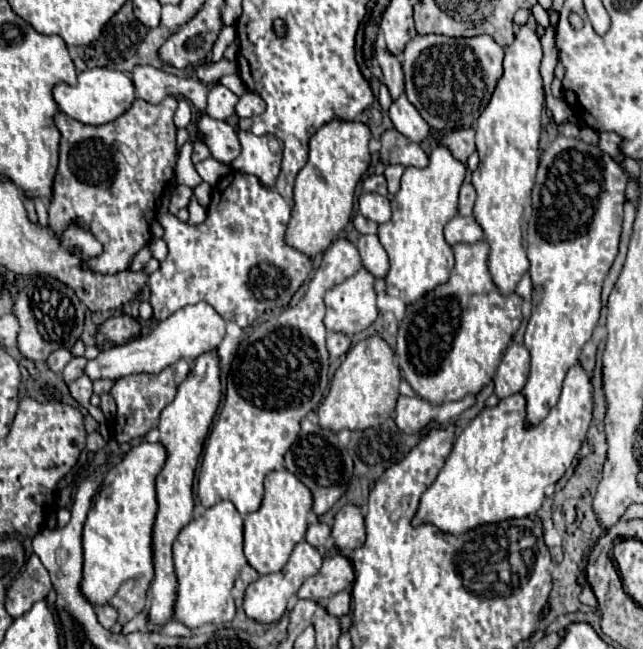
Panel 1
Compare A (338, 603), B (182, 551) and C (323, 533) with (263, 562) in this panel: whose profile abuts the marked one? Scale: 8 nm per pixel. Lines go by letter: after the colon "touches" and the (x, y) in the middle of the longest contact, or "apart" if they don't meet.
A: apart
B: touches (243, 541)
C: touches (306, 530)

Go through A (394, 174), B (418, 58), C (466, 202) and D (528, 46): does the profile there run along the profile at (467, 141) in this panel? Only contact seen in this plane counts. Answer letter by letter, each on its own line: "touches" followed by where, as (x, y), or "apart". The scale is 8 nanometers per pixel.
A: apart
B: touches (457, 129)
C: apart
D: touches (474, 138)

